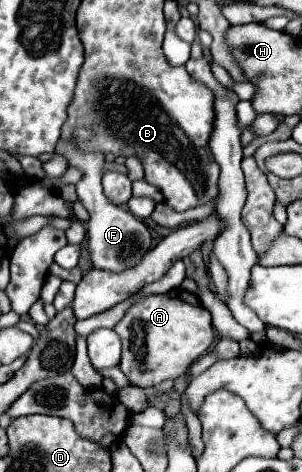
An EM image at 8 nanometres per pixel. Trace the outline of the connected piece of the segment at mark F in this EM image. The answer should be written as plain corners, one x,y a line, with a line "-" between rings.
59,141
57,153
69,159
69,165
83,169
83,179
77,183
77,197
83,203
83,207
89,211
87,221
87,237
89,237
89,257
95,269
103,271
123,271
131,269
131,265
137,265
143,259
143,253
151,249
151,233
147,225
139,219
135,219
129,211
113,205
107,201
101,189
101,167
105,163
103,153
79,153
71,149
69,143

